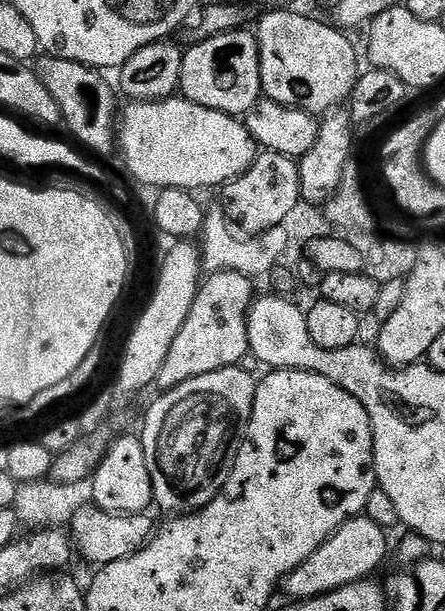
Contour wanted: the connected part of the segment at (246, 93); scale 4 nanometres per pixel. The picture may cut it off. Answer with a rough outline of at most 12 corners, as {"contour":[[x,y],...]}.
{"contour":[[248,30],[185,51],[183,99],[243,117],[262,99]]}

